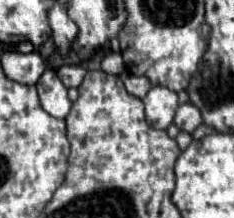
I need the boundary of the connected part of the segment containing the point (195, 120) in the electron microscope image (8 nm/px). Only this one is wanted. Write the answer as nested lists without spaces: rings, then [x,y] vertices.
[[[183,103],[183,105],[179,105],[173,123],[179,127],[179,131],[193,133],[193,131],[203,123],[201,111],[199,111],[193,103]]]

